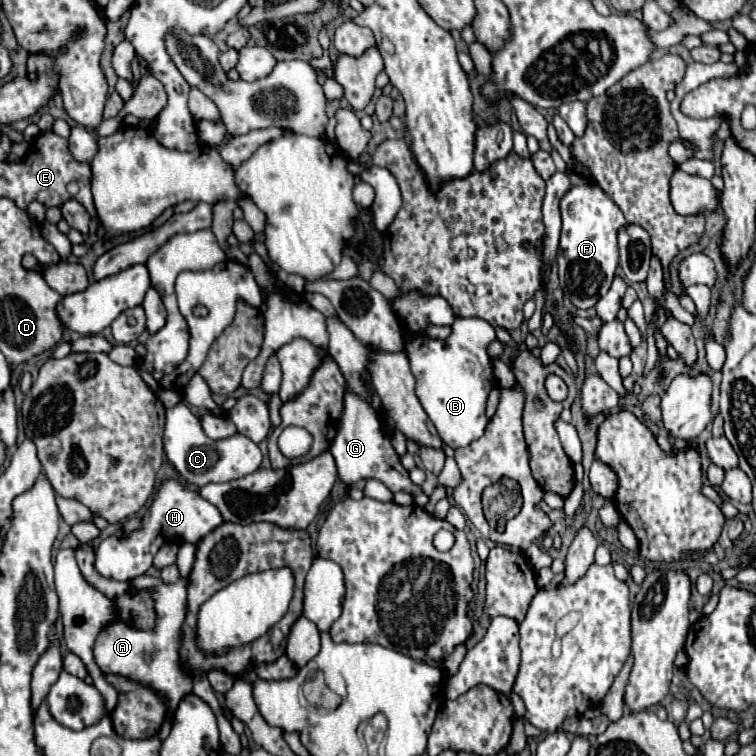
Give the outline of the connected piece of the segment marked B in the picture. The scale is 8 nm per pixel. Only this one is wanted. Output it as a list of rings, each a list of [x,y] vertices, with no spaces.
[[[457,317],[451,329],[451,335],[443,341],[433,341],[425,335],[411,339],[407,343],[407,355],[411,361],[411,373],[417,381],[415,395],[419,403],[433,421],[441,441],[453,449],[459,449],[479,439],[489,423],[485,407],[487,395],[495,385],[495,377],[487,347],[495,341],[495,329],[477,317]]]

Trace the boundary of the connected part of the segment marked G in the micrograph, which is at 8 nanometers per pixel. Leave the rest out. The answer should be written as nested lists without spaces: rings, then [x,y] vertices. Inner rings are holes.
[[[347,391],[345,399],[343,399],[343,415],[341,415],[341,423],[339,423],[339,431],[329,447],[331,455],[335,457],[337,469],[339,469],[339,477],[351,485],[359,479],[381,479],[381,483],[385,483],[393,493],[395,491],[409,491],[415,495],[415,503],[421,507],[427,503],[427,495],[421,491],[421,487],[417,487],[411,479],[409,479],[409,471],[403,469],[399,455],[395,453],[395,449],[391,447],[389,437],[383,435],[381,431],[381,421],[375,413],[375,409],[357,393]]]

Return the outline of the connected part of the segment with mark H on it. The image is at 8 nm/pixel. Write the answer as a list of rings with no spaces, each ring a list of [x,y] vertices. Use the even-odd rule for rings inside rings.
[[[165,479],[153,497],[149,511],[143,515],[143,529],[125,533],[122,529],[99,543],[95,549],[95,569],[115,581],[133,581],[151,569],[151,561],[157,551],[167,543],[191,543],[195,545],[203,535],[211,533],[223,523],[219,509],[207,499],[199,497],[197,491],[191,491],[183,485],[181,479]]]

